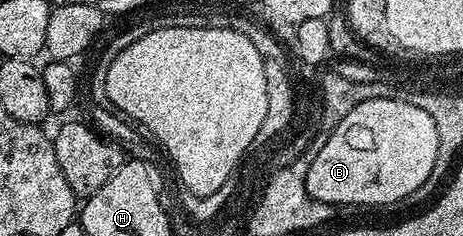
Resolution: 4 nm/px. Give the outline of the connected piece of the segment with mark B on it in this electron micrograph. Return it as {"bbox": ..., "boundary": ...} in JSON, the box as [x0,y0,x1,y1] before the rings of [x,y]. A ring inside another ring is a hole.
{"bbox":[307,99,439,208],"boundary":[[[377,99],[365,101],[351,109],[351,113],[339,121],[335,133],[327,137],[327,145],[318,150],[315,161],[311,161],[311,169],[307,169],[307,193],[313,199],[318,199],[324,203],[332,205],[334,208],[340,207],[385,207],[388,203],[397,203],[400,199],[405,199],[408,195],[416,196],[420,192],[422,185],[431,176],[432,170],[435,169],[436,159],[439,157],[439,133],[436,132],[435,121],[430,113],[425,113],[423,109],[415,105],[407,104],[405,101]]]}

